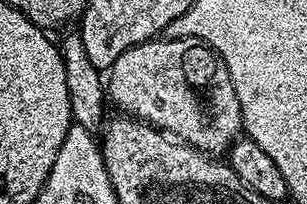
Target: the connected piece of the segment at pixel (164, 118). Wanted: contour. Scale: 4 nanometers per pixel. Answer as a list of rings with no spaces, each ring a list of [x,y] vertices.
[[[166,37],[145,41],[120,55],[108,70],[108,97],[119,105],[123,114],[137,117],[148,125],[154,125],[198,149],[201,153],[222,155],[238,140],[243,132],[240,99],[236,99],[236,87],[228,75],[228,67],[214,50],[201,41],[184,37]]]

